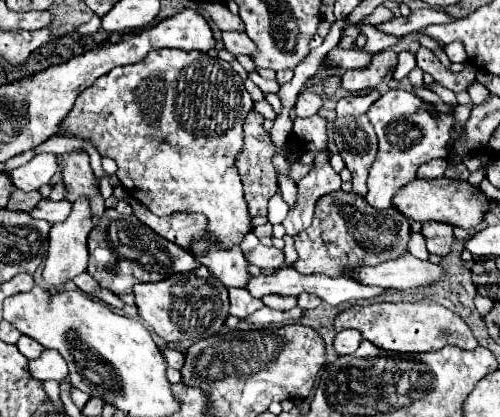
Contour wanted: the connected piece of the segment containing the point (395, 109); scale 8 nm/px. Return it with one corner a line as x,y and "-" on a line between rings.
389,90
385,92
369,110
367,118
377,132
379,152
375,162
369,168
367,178
367,196
365,200
379,210
385,210
393,204
395,192
415,180
417,168
433,158
447,158
453,142
459,138
463,126
459,126
451,114
441,114
433,118
427,112
427,102
421,100
415,92
407,90

